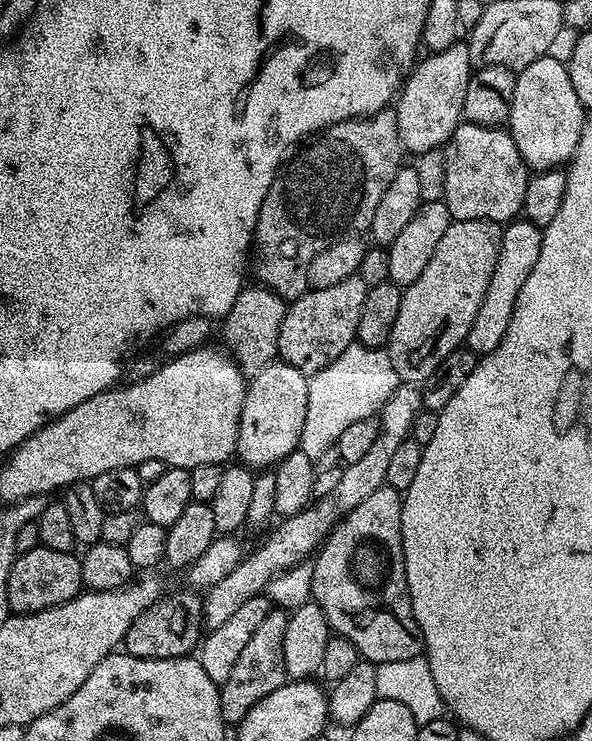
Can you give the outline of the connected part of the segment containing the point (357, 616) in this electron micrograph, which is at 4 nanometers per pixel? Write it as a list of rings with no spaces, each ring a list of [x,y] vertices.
[[[385,486],[374,490],[374,494],[370,494],[370,498],[366,498],[366,502],[358,502],[358,506],[354,506],[354,510],[347,512],[347,514],[340,519],[340,523],[329,532],[314,556],[314,563],[312,564],[311,599],[319,604],[320,609],[326,614],[329,629],[331,629],[333,633],[345,636],[350,642],[354,642],[354,646],[360,650],[361,657],[363,657],[365,661],[375,665],[385,664],[391,660],[414,658],[424,652],[424,639],[420,633],[418,622],[414,618],[414,610],[412,609],[410,594],[408,593],[408,583],[406,582],[404,547],[402,546],[402,496],[399,491],[395,492],[391,486]]]

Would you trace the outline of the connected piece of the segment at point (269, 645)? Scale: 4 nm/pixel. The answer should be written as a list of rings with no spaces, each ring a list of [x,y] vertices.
[[[273,607],[258,625],[255,634],[250,637],[250,643],[243,648],[238,662],[234,662],[234,670],[230,670],[230,678],[226,678],[226,682],[219,685],[220,709],[225,725],[239,724],[242,718],[246,718],[250,706],[262,702],[266,694],[274,694],[274,690],[281,688],[289,679],[288,671],[284,669],[284,655],[282,654],[282,642],[286,642],[288,618],[289,613],[285,609]]]

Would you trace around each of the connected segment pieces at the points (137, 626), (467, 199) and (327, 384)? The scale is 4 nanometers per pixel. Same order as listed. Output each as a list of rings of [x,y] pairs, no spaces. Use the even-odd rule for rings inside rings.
[[[196,590],[188,592],[172,592],[161,595],[134,622],[130,622],[130,630],[126,630],[123,651],[129,656],[161,660],[162,658],[178,658],[189,655],[201,643],[204,628],[204,602],[201,593]]]
[[[462,122],[444,145],[442,151],[446,158],[446,190],[443,201],[453,220],[489,220],[503,225],[521,215],[530,169],[518,150],[515,135],[511,131],[508,133],[508,130],[504,126],[491,128]]]
[[[354,342],[334,362],[322,370],[311,373],[306,398],[306,422],[302,422],[302,434],[298,451],[314,462],[337,447],[337,440],[346,426],[362,419],[375,417],[390,398],[395,388],[401,387],[400,375],[394,370],[384,348],[367,348]]]

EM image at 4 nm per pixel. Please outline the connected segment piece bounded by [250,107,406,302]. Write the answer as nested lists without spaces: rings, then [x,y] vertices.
[[[391,107],[383,108],[373,116],[359,116],[356,120],[332,124],[308,143],[277,171],[270,190],[266,190],[262,198],[256,228],[252,231],[251,275],[253,272],[263,287],[278,293],[285,302],[294,301],[309,291],[307,271],[311,262],[337,240],[349,235],[348,223],[351,220],[356,232],[367,233],[371,229],[374,210],[378,210],[378,202],[382,202],[382,194],[386,194],[390,178],[394,178],[401,168],[403,160],[400,159],[406,156],[398,138],[398,118]]]

